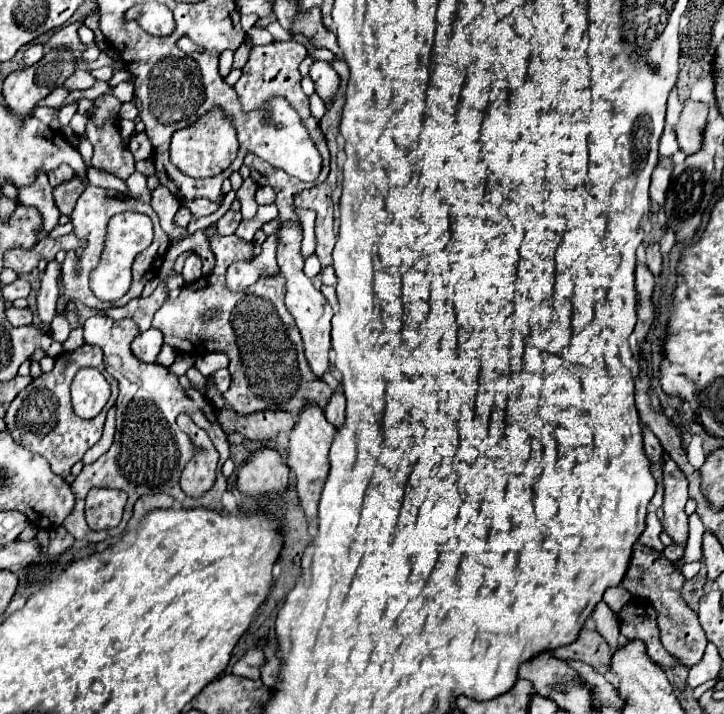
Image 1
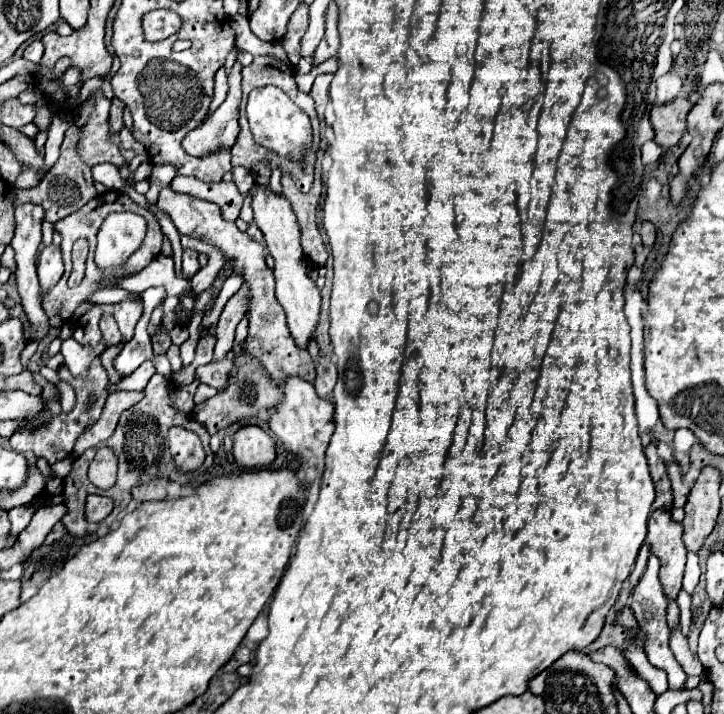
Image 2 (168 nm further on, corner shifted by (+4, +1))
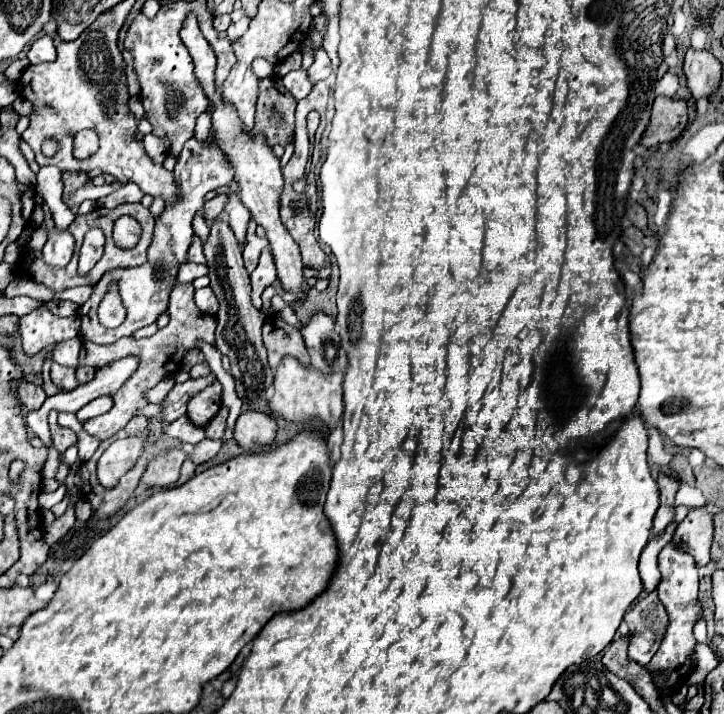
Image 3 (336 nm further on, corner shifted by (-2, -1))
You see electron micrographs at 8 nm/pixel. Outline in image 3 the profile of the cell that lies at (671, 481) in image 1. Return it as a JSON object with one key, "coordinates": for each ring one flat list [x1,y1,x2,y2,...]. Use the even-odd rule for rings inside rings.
{"coordinates":[[671,542,659,552,659,570,661,570,661,582,657,586,657,594,669,614,669,628,657,654,649,662,649,670,665,670,671,678,685,680,685,676,691,670,691,656,695,654,695,644,697,644,693,636,693,622,701,616,701,604,697,602,699,568,695,566,695,560,691,558,691,554,687,554,685,550,679,550,679,546]]}

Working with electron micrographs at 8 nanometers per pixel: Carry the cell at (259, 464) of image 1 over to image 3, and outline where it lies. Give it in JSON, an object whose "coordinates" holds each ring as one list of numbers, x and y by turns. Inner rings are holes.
{"coordinates":[[247,410,237,418,233,438,245,452,253,452,255,446,273,444,277,424,271,416,255,410]]}

